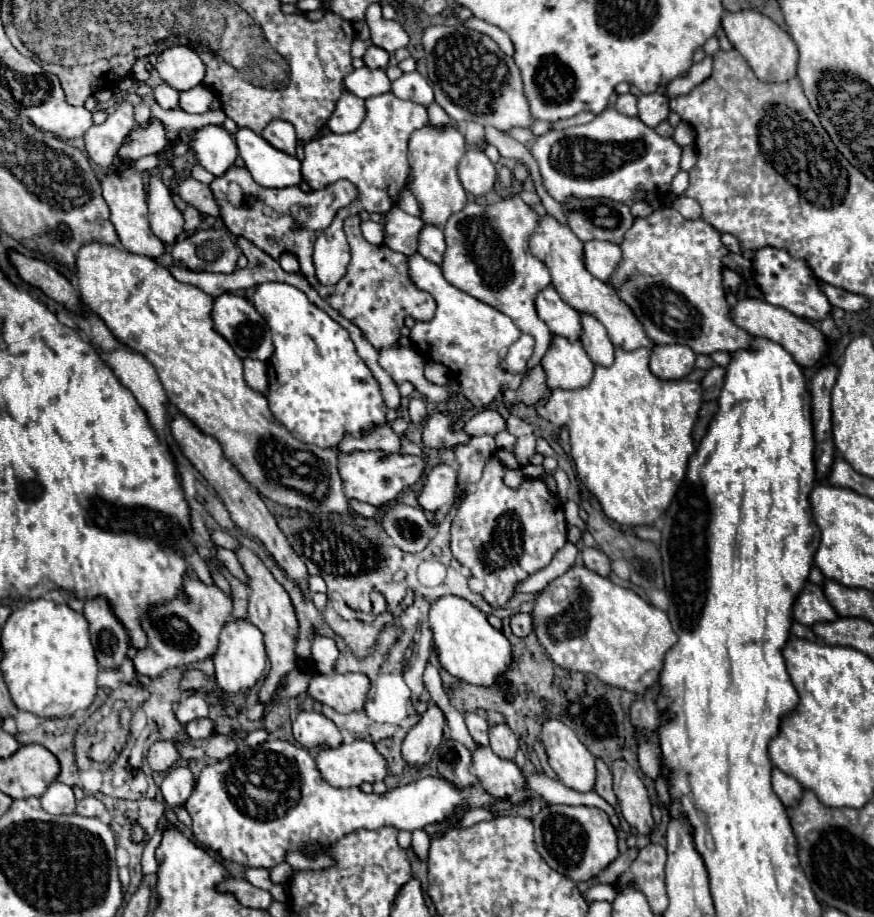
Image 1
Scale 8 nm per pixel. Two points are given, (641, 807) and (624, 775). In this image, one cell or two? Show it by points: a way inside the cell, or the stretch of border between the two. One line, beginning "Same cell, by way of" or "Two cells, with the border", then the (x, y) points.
Same cell, by way of (629, 792)

